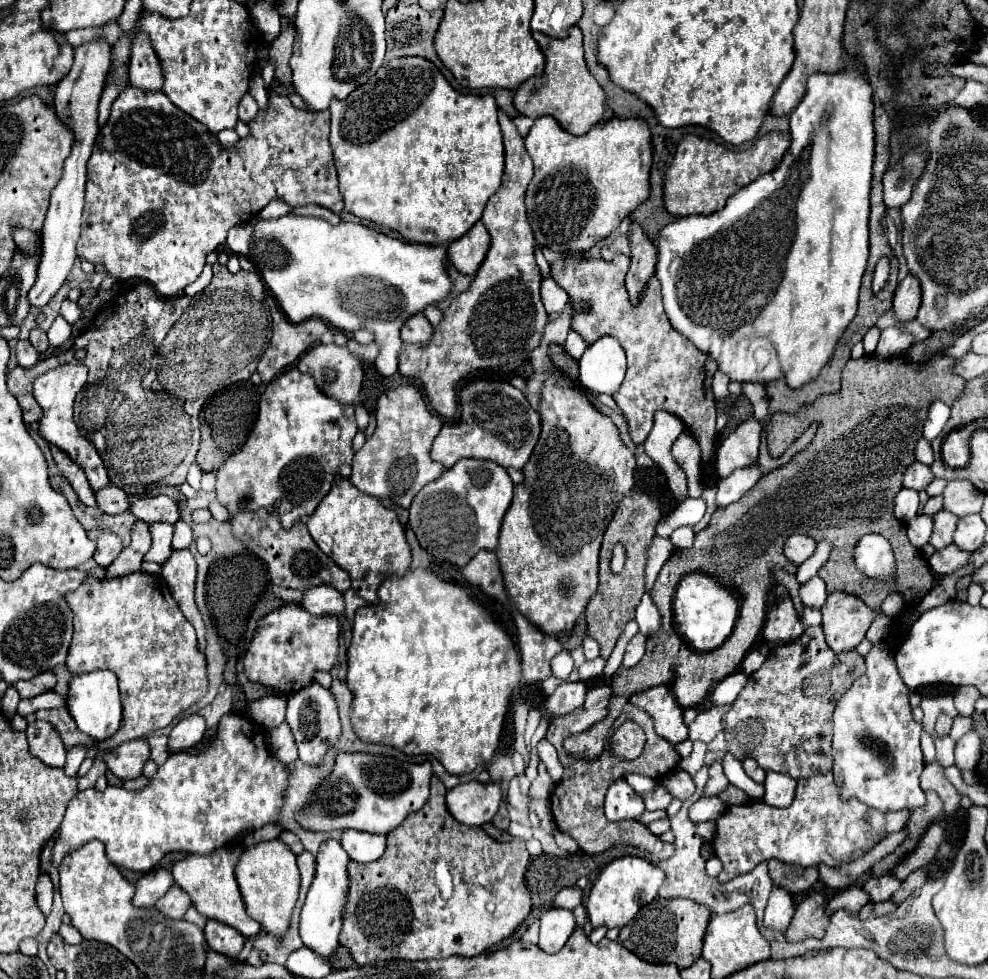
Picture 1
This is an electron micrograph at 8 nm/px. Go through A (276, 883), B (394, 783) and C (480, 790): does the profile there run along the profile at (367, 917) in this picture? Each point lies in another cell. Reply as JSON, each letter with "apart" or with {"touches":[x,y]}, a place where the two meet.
{"A":"apart","B":{"touches":[418,810]},"C":{"touches":[455,817]}}

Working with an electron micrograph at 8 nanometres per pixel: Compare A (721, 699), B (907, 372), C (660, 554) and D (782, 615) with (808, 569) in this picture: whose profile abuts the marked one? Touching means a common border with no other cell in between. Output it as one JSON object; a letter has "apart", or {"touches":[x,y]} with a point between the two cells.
{"A":"apart","B":{"touches":[829,544]},"C":"apart","D":"apart"}

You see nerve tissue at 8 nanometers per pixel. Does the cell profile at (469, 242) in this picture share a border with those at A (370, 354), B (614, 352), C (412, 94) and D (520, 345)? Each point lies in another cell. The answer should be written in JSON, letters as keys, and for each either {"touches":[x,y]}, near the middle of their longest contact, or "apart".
{"A":"apart","B":"apart","C":{"touches":[464,234]},"D":{"touches":[489,245]}}

